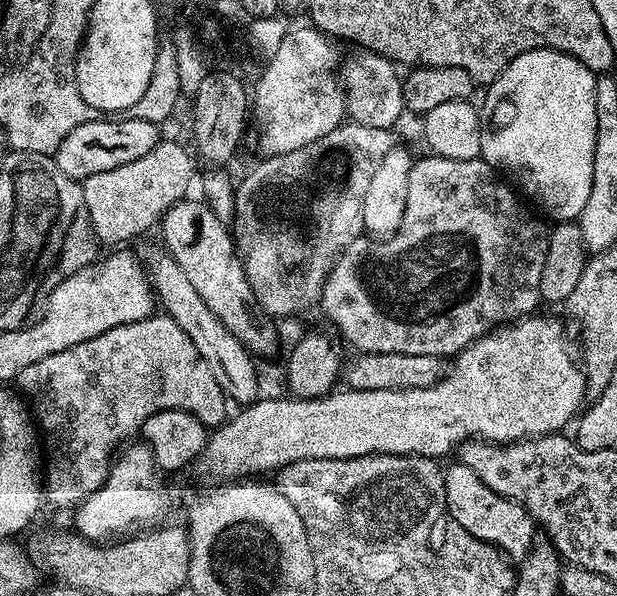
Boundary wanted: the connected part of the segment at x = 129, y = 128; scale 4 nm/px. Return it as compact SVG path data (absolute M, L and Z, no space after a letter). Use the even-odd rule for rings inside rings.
M102 116L96 122L87 122L57 148L54 155L58 168L66 172L66 176L83 180L94 176L94 172L110 172L110 168L122 168L122 164L130 164L130 160L138 160L150 152L162 140L161 127L150 120L134 120L123 116Z

